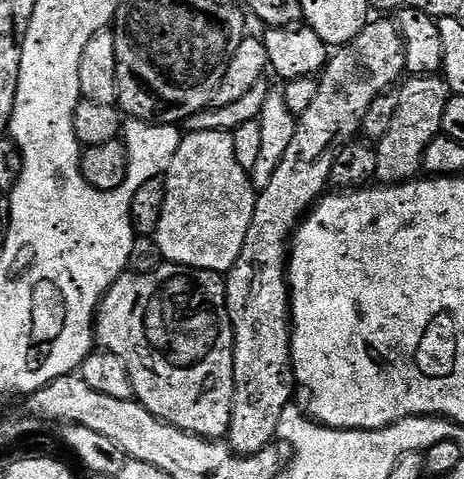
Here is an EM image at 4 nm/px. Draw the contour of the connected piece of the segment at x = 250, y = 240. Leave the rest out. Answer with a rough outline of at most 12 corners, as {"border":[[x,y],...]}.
{"border":[[397,22],[331,54],[225,276],[228,446],[275,442],[296,395],[288,244],[376,97]]}

